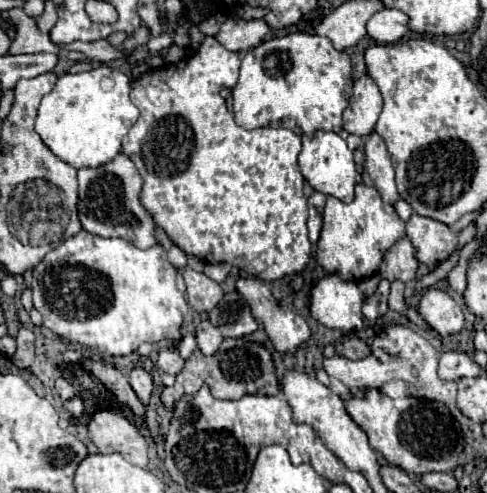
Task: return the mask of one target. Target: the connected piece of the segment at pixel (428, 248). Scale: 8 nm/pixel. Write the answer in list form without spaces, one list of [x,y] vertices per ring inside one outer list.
[[[412,215],[406,223],[406,235],[418,251],[418,261],[426,267],[436,267],[446,261],[454,251],[460,251],[458,233],[454,233],[446,223],[430,217]]]

